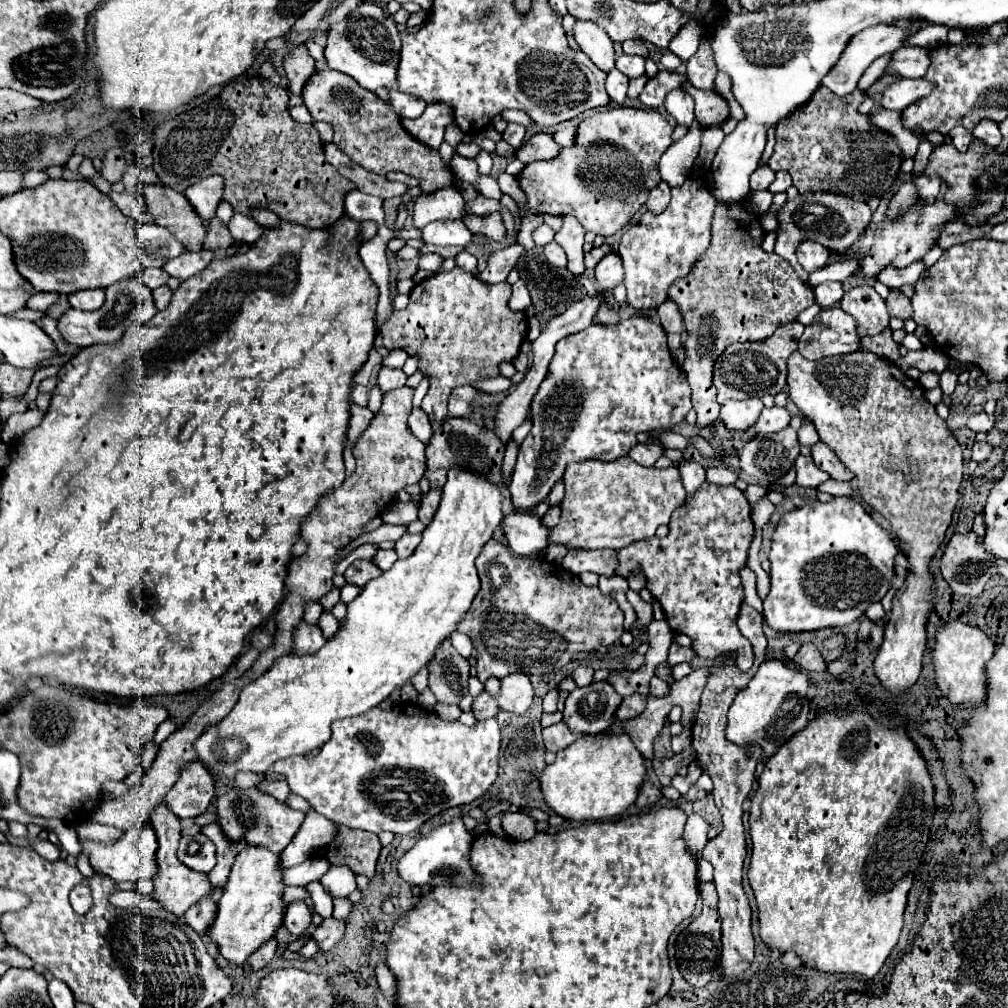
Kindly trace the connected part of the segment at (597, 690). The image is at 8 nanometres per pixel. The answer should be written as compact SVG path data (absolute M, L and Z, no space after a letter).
M608 680L576 688L566 698L566 708L562 712L564 722L572 732L598 734L614 722L614 712L620 702L622 696L616 694Z

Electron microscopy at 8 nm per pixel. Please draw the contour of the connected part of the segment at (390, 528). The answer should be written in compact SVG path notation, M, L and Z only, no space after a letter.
M383 523L376 530L362 534L360 537L356 538L356 540L350 542L345 547L342 554L336 558L336 562L340 562L345 557L347 557L350 551L355 549L356 546L360 546L365 543L378 544L382 541L397 541L403 534L406 533L406 531L406 525L386 525Z

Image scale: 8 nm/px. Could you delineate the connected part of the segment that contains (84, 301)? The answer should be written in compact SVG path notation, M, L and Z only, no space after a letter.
M80 290L68 296L72 308L80 310L98 310L104 304L104 290Z

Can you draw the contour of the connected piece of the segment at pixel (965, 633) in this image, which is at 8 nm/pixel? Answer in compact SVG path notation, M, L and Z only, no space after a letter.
M948 620L942 622L942 626L936 632L936 644L932 650L932 664L936 672L936 686L942 696L946 696L950 702L964 704L980 704L986 696L986 678L984 678L984 664L994 654L994 642L974 626L968 626L960 620Z

